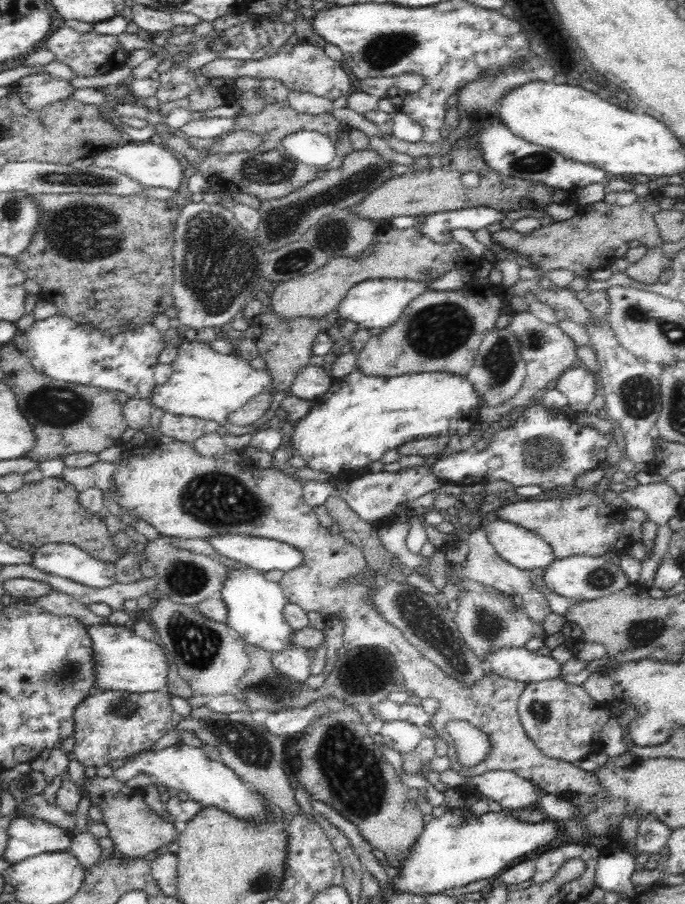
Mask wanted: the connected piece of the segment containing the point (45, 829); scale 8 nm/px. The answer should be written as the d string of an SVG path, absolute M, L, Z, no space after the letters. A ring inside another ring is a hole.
M20 816L8 828L8 842L3 858L16 864L25 858L71 848L73 833L40 820L35 816Z

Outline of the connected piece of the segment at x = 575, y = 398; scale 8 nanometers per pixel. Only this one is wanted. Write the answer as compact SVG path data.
M580 365L564 370L551 387L564 393L568 397L570 408L577 413L584 411L586 405L590 404L596 396L594 375Z

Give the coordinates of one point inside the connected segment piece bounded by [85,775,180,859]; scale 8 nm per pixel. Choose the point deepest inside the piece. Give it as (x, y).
(135, 829)

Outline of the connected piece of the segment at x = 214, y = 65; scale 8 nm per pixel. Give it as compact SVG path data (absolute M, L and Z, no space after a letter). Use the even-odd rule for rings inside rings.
M293 40L284 44L274 56L260 58L260 60L235 60L218 58L209 64L202 66L202 75L208 79L224 78L236 81L240 78L274 79L282 82L290 91L308 92L320 98L335 101L341 96L349 96L352 88L352 80L348 76L340 61L331 60L325 48L318 48L306 41Z

